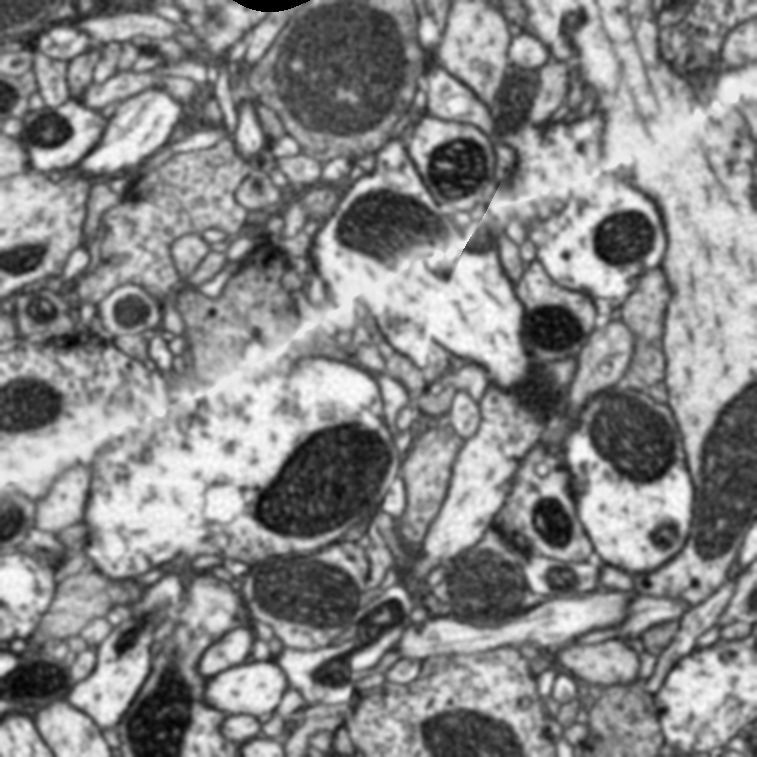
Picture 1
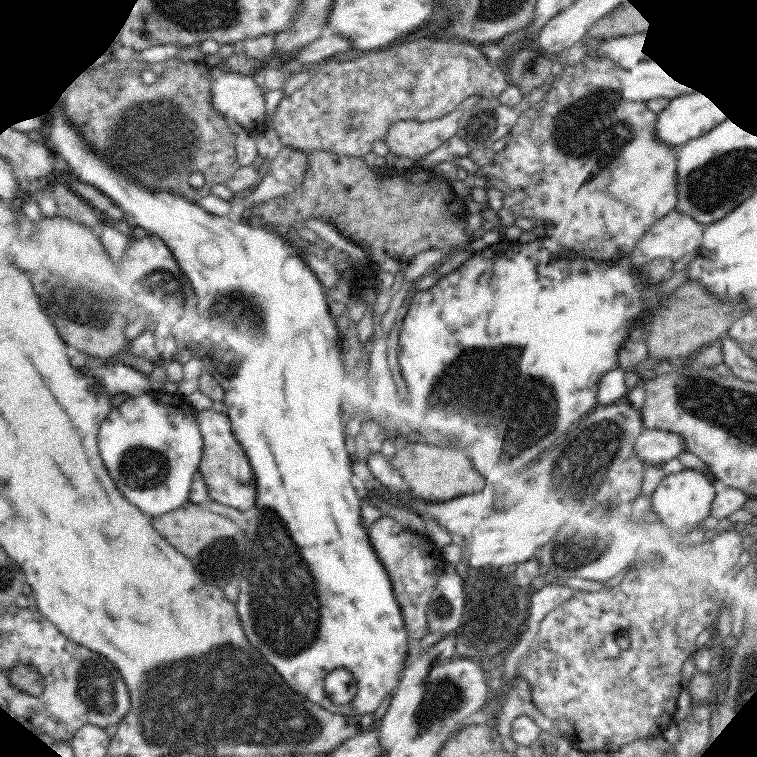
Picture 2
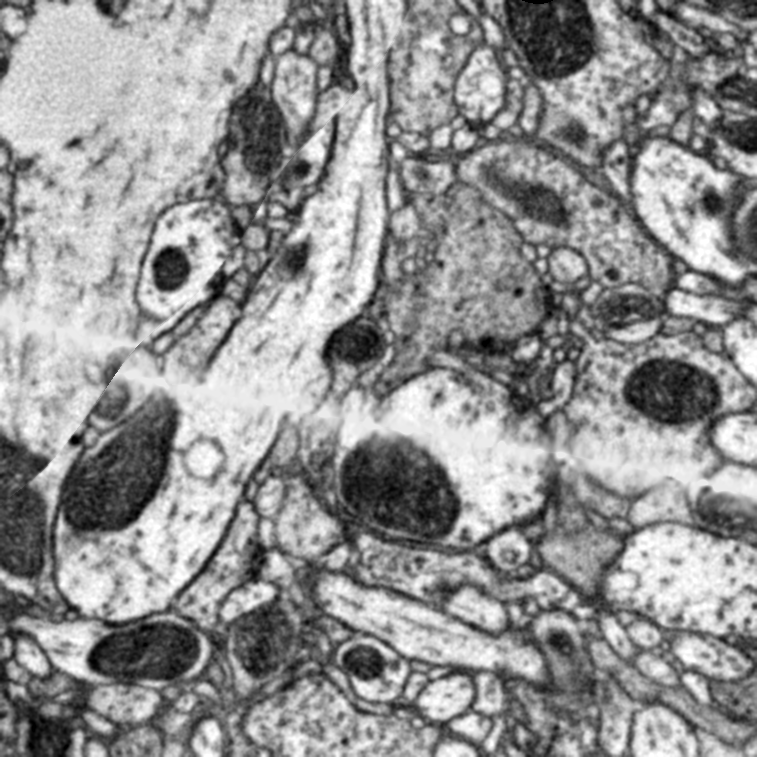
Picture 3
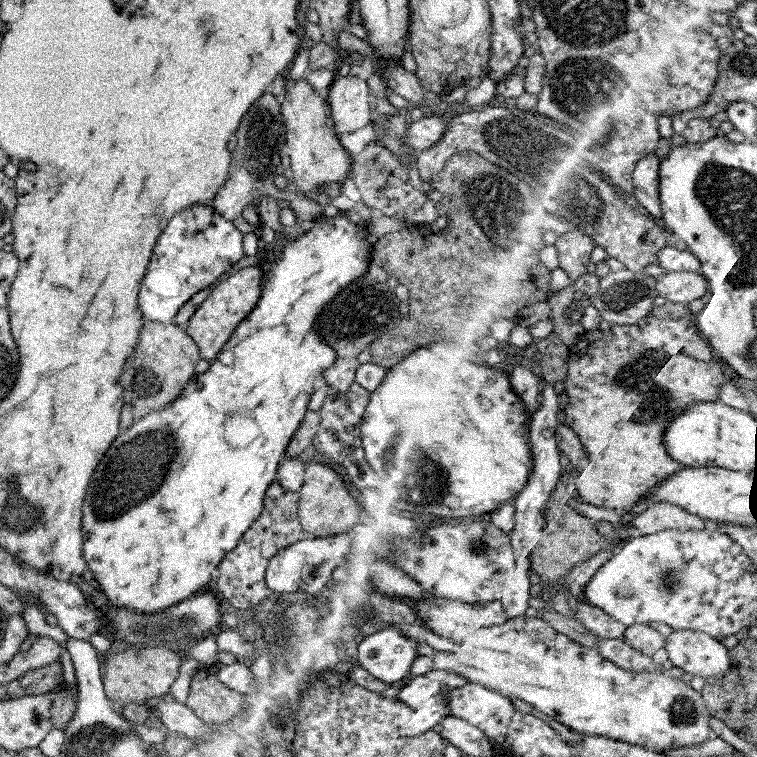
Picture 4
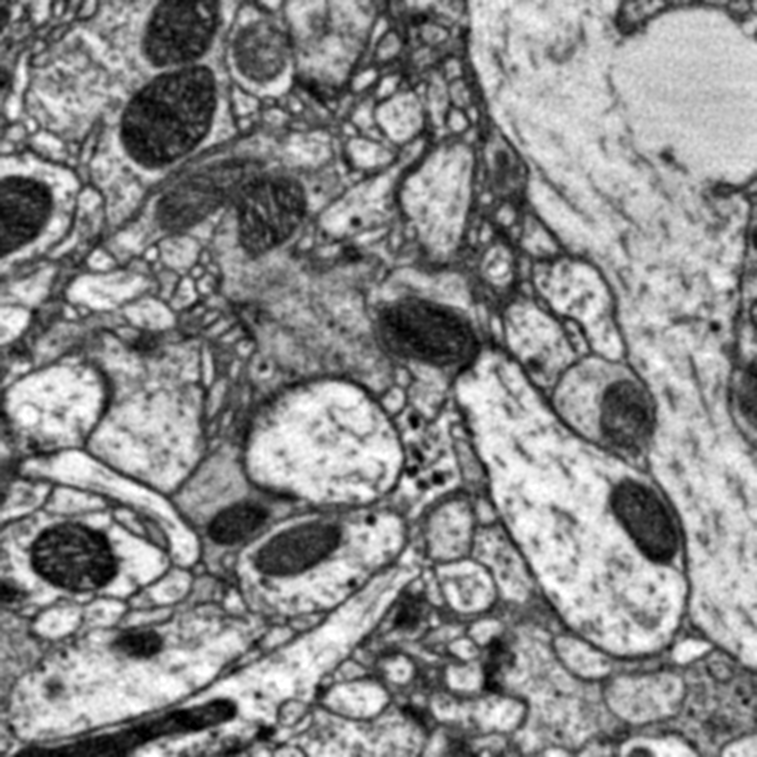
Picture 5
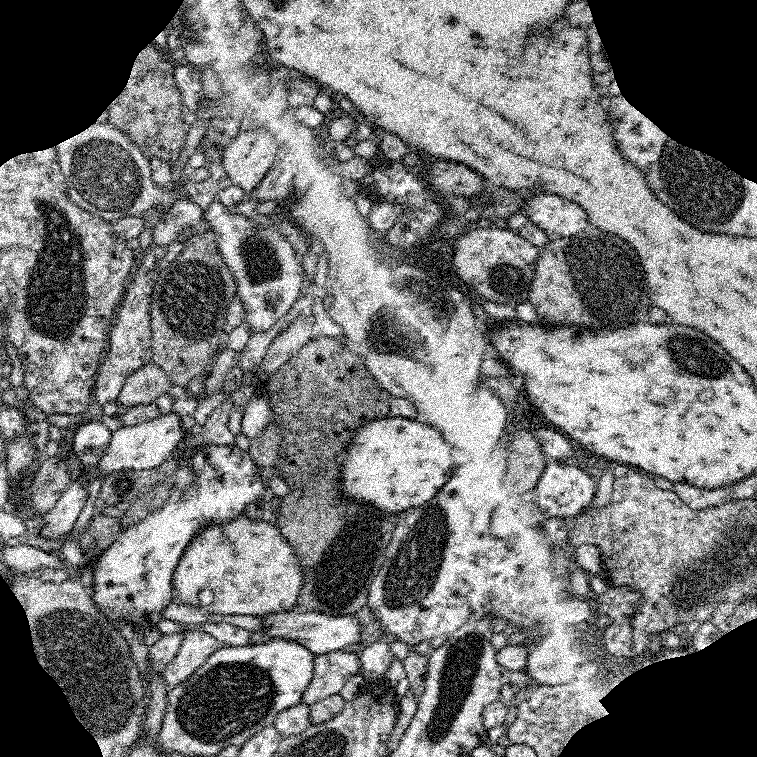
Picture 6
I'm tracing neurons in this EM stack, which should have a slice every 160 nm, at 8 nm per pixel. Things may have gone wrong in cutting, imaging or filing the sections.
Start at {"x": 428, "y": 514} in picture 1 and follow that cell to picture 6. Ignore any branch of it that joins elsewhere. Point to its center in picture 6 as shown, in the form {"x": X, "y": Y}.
{"x": 527, "y": 459}

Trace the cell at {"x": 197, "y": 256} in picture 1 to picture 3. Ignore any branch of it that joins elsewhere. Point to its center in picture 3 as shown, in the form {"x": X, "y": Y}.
{"x": 567, "y": 266}

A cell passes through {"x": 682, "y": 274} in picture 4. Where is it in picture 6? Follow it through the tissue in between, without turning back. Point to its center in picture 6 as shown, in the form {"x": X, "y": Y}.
{"x": 141, "y": 447}

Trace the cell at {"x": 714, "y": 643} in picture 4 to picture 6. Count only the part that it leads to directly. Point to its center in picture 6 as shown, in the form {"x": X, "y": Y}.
{"x": 258, "y": 751}

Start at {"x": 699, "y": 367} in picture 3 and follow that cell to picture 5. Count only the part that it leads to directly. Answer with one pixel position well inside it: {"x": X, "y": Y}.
{"x": 151, "y": 431}

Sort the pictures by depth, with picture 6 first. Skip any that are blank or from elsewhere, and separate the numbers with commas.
6, 5, 4, 3, 2, 1

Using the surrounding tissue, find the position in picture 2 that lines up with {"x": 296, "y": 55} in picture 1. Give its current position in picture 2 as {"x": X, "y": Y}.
{"x": 171, "y": 98}

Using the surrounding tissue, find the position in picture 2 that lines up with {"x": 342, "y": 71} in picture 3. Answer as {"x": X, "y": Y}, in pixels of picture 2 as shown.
{"x": 128, "y": 225}

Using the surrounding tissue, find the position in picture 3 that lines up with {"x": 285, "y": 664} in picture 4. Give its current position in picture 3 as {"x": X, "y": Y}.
{"x": 250, "y": 693}

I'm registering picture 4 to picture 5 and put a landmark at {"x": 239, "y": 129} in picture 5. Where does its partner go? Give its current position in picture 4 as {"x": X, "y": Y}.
{"x": 530, "y": 108}

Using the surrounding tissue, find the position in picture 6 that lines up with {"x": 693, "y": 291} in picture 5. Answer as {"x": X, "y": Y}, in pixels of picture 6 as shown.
{"x": 588, "y": 124}

